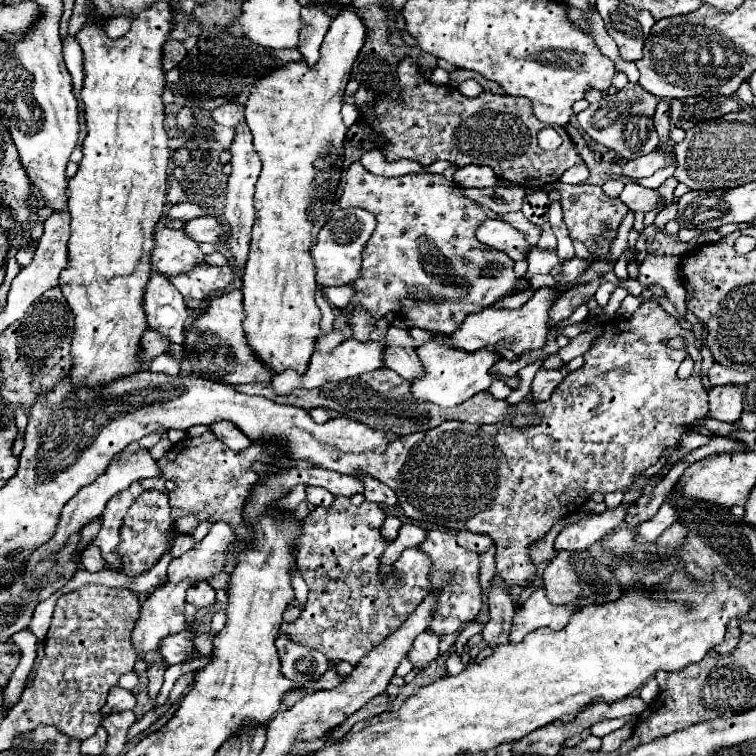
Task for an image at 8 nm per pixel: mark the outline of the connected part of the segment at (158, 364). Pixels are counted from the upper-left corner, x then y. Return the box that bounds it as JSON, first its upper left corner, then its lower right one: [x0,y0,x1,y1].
[148,352,182,374]

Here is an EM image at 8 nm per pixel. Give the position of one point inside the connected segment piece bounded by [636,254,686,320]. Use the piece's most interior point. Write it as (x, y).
(665, 270)

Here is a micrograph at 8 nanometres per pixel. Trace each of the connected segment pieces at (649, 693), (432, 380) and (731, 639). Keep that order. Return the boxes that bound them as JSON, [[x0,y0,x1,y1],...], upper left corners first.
[[639,678,658,704],[412,342,500,408],[714,620,742,654]]

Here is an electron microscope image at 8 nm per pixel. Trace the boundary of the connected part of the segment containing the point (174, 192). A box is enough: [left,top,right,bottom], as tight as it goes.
[166,180,188,202]

